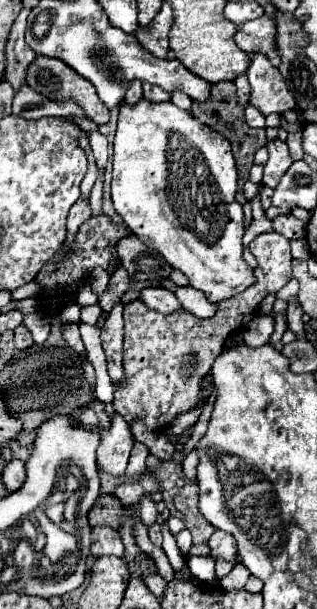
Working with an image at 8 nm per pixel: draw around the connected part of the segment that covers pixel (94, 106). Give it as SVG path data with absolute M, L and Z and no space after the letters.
M38 55L32 65L26 69L26 83L42 93L44 97L48 99L58 99L58 101L64 101L64 99L74 99L88 115L88 119L92 119L94 123L102 125L102 123L108 123L108 109L106 105L100 101L100 97L96 95L96 89L94 85L90 85L90 81L86 81L84 77L78 77L78 73L74 73L74 69L70 69L66 63L58 61L58 59L52 59L52 57L42 57Z

